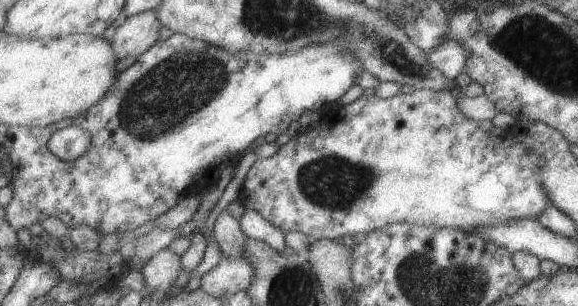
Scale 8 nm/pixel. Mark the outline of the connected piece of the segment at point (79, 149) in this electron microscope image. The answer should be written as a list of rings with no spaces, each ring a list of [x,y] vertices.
[[[68,126],[53,135],[50,147],[62,161],[70,162],[84,156],[92,142],[93,137],[86,128]]]

